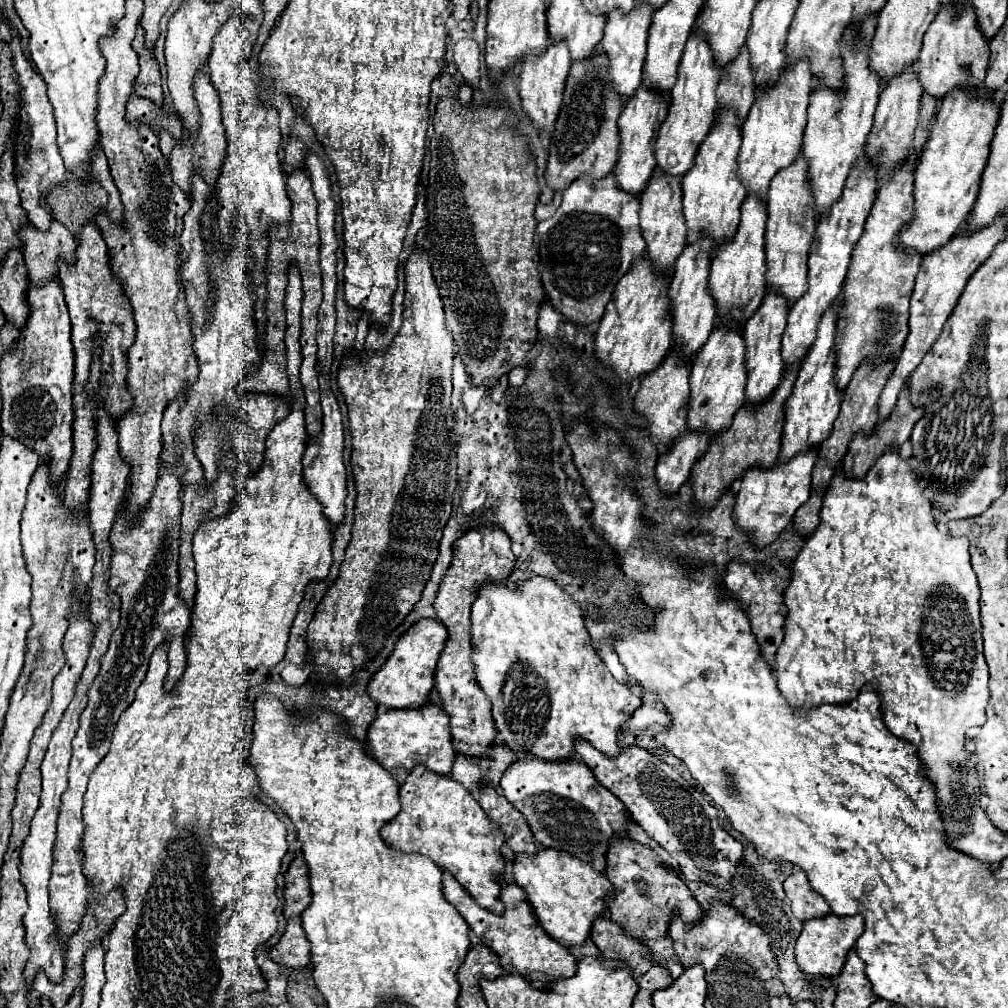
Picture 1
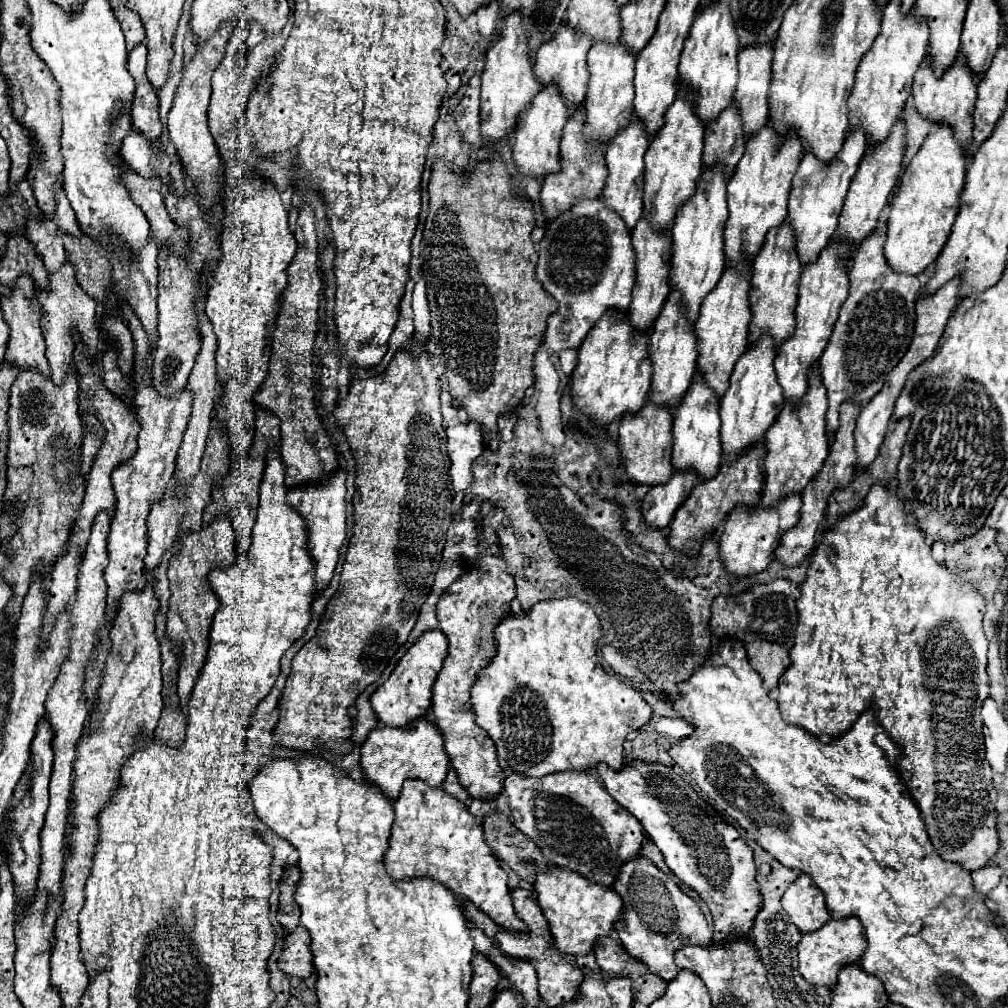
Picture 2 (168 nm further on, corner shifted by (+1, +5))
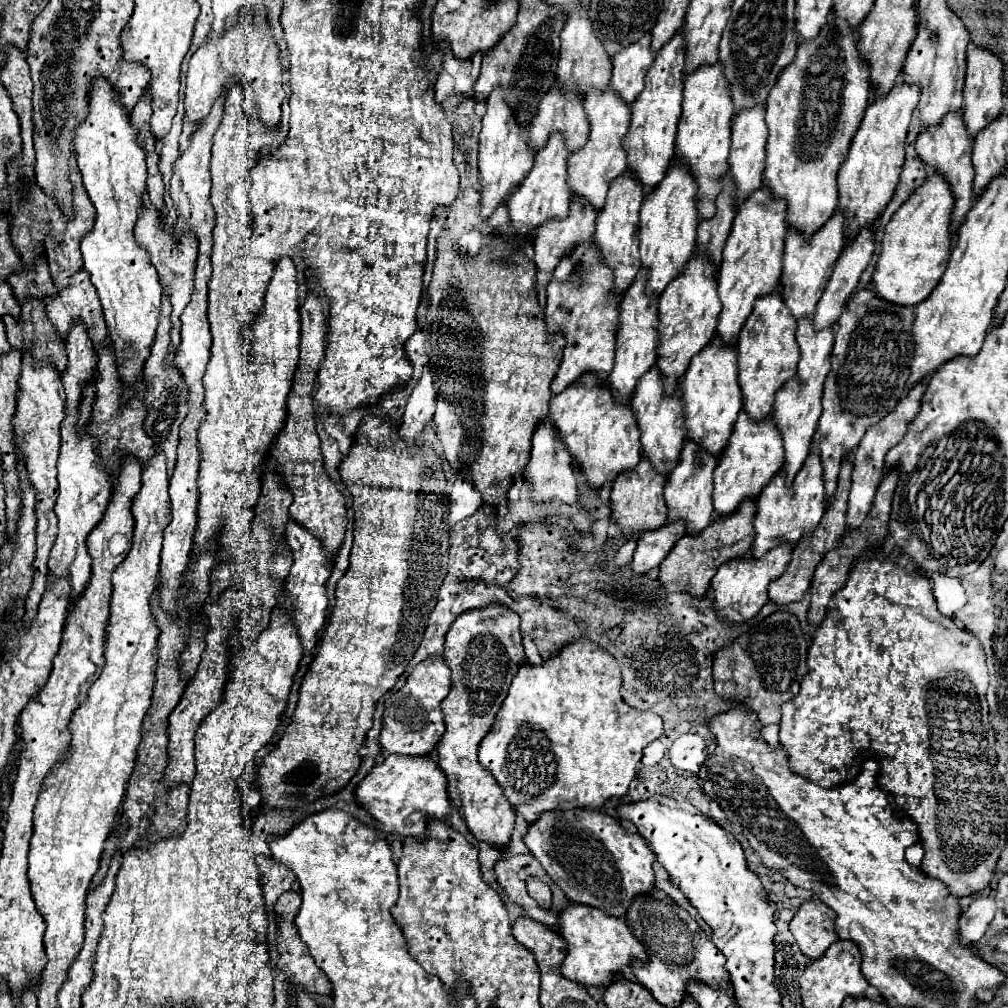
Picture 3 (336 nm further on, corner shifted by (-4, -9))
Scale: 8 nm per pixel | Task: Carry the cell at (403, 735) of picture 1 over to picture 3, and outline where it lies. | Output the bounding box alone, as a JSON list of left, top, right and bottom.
[355,756,451,840]

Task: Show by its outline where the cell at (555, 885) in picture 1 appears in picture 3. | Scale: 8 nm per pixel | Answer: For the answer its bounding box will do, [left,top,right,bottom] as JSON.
[559,904,647,986]

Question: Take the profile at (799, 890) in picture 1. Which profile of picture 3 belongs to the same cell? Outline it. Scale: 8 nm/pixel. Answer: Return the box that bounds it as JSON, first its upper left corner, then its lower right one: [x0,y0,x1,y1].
[789,900,837,960]

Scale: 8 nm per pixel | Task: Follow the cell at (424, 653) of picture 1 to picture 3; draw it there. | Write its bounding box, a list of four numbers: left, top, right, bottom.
[379,656,451,756]

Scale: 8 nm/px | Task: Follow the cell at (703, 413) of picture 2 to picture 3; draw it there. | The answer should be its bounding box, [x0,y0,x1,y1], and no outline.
[665,442,717,534]

